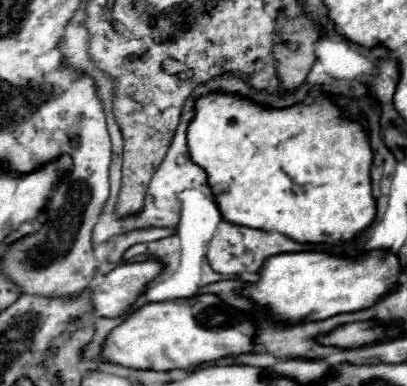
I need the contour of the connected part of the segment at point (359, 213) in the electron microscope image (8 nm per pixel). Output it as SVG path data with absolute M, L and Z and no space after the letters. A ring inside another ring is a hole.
M320 92L314 100L306 104L298 104L286 110L268 110L264 106L258 106L250 100L244 100L236 94L208 94L202 96L196 102L196 114L194 120L188 126L188 148L192 160L202 166L208 172L210 186L214 190L214 196L218 200L218 208L222 212L222 218L226 222L234 222L240 226L254 226L258 230L274 230L278 234L286 234L288 238L294 238L294 242L302 244L340 244L340 242L352 242L358 234L362 234L376 218L376 202L372 198L372 186L370 186L370 168L372 168L372 150L368 144L368 132L364 122L342 118L340 108L330 102L326 92Z

